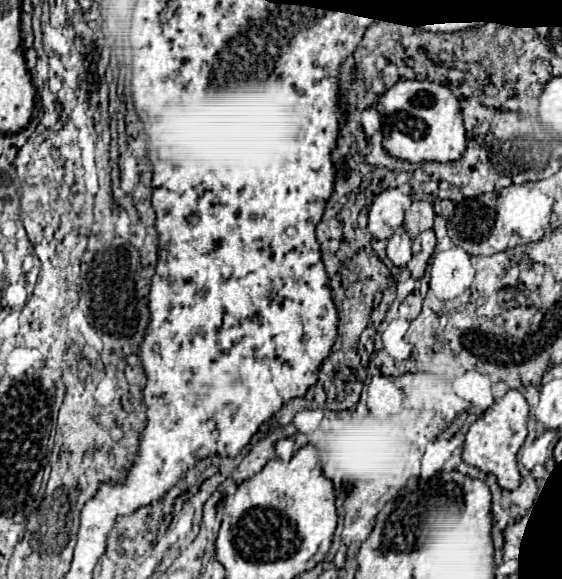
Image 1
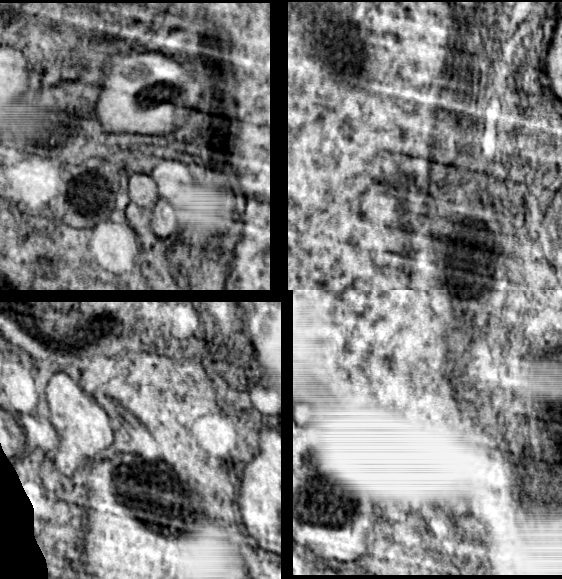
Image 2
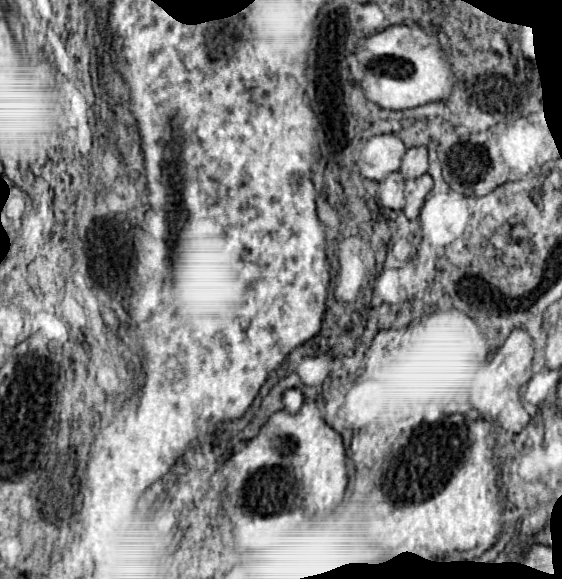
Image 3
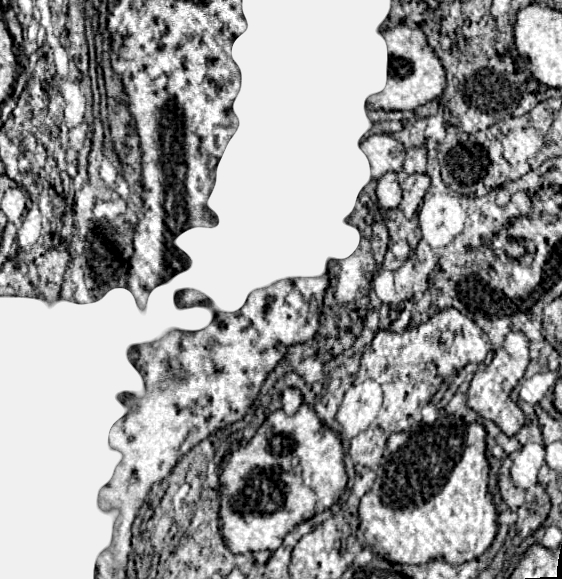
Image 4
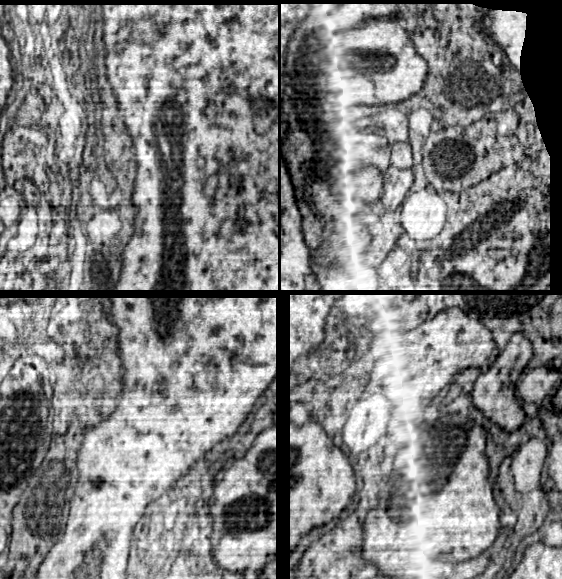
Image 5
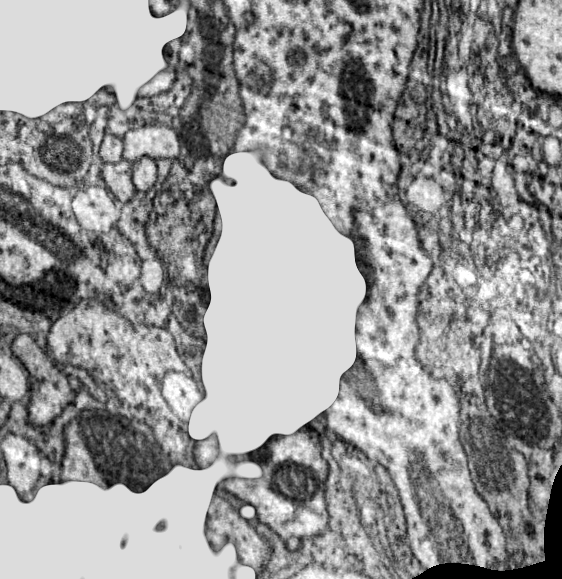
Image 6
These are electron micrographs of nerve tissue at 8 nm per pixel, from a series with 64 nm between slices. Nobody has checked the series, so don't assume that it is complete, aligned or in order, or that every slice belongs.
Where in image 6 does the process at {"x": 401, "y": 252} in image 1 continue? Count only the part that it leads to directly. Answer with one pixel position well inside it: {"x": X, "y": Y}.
{"x": 144, "y": 172}

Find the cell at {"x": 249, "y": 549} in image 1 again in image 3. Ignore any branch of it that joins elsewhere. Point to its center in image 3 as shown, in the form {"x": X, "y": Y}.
{"x": 296, "y": 471}

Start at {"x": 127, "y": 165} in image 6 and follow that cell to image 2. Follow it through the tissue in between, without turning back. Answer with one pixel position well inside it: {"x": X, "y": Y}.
{"x": 140, "y": 218}

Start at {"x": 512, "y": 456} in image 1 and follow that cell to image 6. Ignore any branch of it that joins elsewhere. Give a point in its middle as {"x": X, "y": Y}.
{"x": 50, "y": 393}

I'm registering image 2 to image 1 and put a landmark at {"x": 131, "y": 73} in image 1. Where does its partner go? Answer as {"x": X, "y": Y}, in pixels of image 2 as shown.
{"x": 447, "y": 42}

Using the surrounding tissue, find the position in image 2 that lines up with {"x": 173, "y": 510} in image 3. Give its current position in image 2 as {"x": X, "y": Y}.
{"x": 430, "y": 514}

